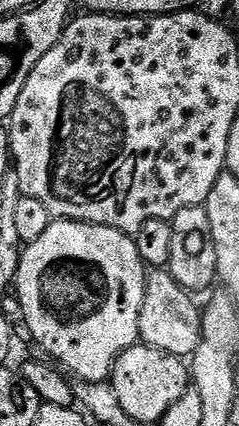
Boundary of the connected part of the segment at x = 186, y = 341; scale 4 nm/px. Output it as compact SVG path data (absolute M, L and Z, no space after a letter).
M153 271L148 274L145 282L145 302L141 312L141 322L139 331L141 332L140 340L151 347L159 347L159 351L167 351L171 355L182 359L192 358L193 353L199 347L201 338L201 315L202 310L197 309L193 302L194 294L188 289L184 289L174 277L167 271Z

